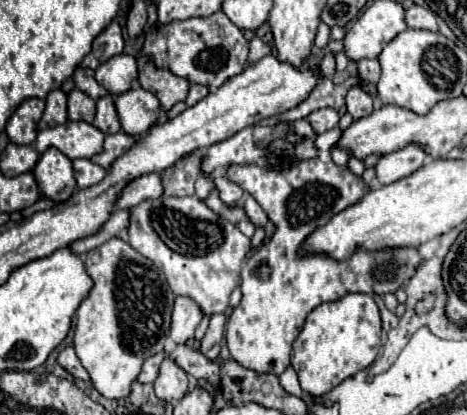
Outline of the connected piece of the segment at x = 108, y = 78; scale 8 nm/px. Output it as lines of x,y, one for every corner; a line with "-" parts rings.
118,54
96,68
96,80
112,94
122,94
130,90
132,78
138,74
138,64
134,56

